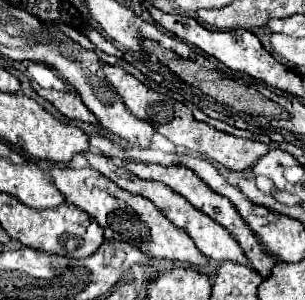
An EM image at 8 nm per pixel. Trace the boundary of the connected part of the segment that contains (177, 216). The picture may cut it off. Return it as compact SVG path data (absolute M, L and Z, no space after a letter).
M86 151L84 157L88 159L90 167L100 171L104 177L112 179L118 187L134 193L134 195L140 195L140 197L146 197L150 199L176 227L182 227L190 237L192 241L196 243L198 251L214 261L234 261L234 263L242 263L242 265L248 265L248 259L244 257L244 253L240 251L236 239L232 239L232 235L228 231L224 231L222 225L218 225L214 219L210 219L208 215L202 215L202 211L194 209L192 203L186 203L186 199L182 199L182 195L178 195L176 191L172 191L170 187L166 187L164 183L154 183L154 181L144 181L144 179L138 179L134 173L126 171L122 165L118 165L118 161L110 159L110 157L104 157L104 155L96 155L96 153L90 153Z

